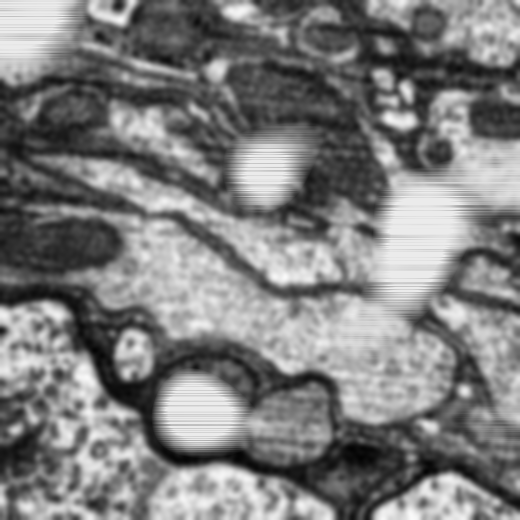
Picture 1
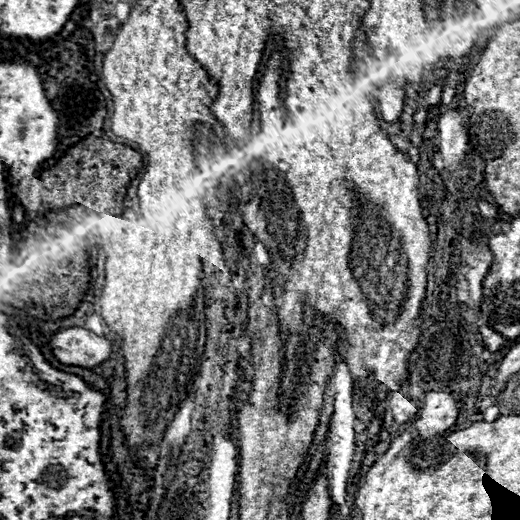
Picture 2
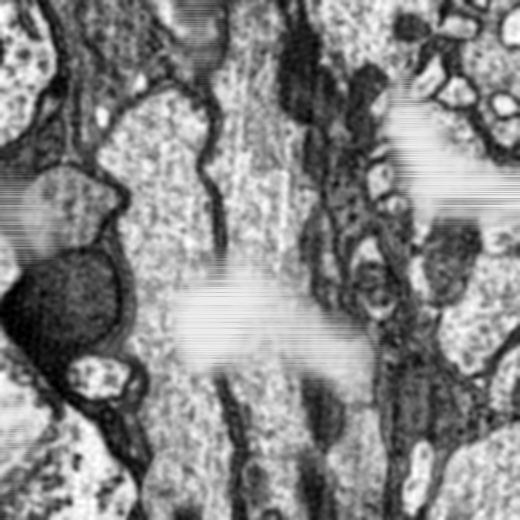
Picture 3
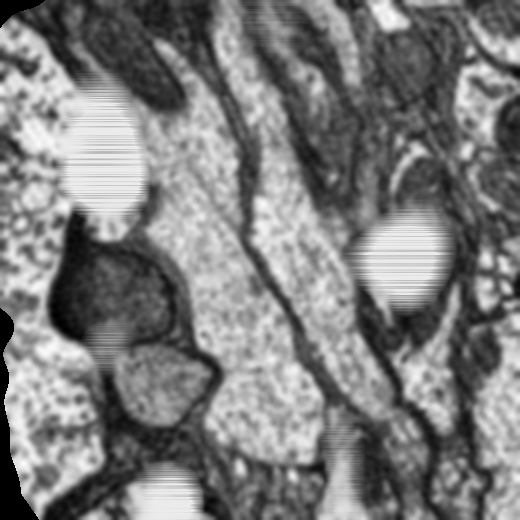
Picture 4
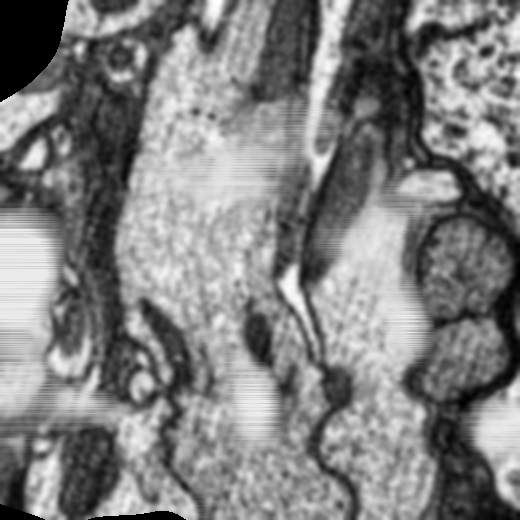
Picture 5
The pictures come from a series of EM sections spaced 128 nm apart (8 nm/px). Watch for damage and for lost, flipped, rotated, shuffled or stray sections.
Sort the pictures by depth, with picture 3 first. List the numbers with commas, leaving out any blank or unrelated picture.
3, 4, 1, 2, 5

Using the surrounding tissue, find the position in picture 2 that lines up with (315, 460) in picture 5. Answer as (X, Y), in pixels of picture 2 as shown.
(225, 65)

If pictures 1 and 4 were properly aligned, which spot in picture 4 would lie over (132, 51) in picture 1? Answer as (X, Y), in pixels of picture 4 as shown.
(379, 57)

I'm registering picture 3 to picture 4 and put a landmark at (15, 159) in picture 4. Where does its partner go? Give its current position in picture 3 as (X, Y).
(54, 473)

